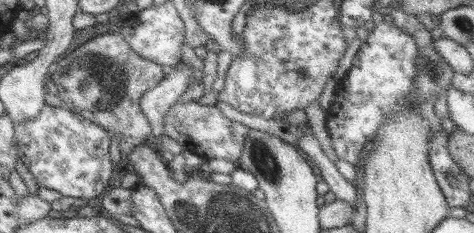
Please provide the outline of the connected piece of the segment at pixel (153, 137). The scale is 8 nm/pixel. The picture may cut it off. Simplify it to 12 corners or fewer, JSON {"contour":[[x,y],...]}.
{"contour":[[192,66],[177,68],[141,96],[152,127],[160,142],[164,115],[189,88]]}

